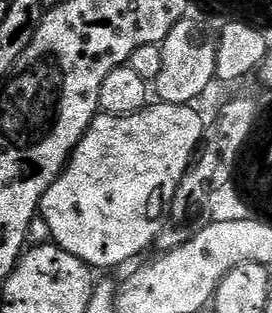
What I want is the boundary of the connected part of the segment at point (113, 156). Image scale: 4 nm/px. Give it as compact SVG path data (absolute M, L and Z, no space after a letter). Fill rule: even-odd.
M156 101L148 109L136 114L130 114L129 116L121 116L120 118L115 118L111 114L104 114L102 112L96 114L89 124L85 136L79 141L75 151L71 153L71 159L68 160L66 168L59 173L59 179L51 185L49 192L45 192L45 196L39 205L41 217L45 220L45 223L49 224L51 242L62 248L65 252L77 256L77 260L81 260L96 271L111 270L114 266L123 266L130 258L137 257L142 250L149 248L151 250L156 245L159 234L165 229L163 217L166 216L167 218L169 211L172 209L172 202L175 199L175 193L178 191L182 178L193 165L193 159L196 157L195 149L198 148L199 141L202 143L205 138L205 123L203 124L203 118L194 110L195 108L191 104L182 106L181 104Z

